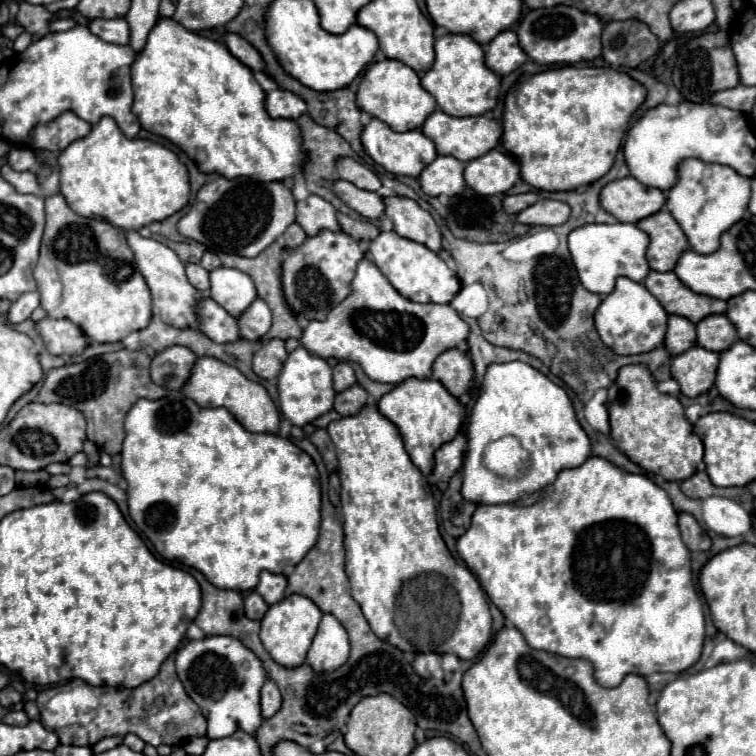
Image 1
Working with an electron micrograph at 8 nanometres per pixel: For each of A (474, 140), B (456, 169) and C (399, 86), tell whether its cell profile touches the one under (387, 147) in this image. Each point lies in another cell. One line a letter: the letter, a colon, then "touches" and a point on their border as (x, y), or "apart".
A: touches (430, 138)
B: touches (426, 166)
C: touches (395, 129)

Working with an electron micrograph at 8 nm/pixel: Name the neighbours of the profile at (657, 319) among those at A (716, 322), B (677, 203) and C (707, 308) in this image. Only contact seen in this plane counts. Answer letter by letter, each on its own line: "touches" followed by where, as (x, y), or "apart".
A: apart
B: apart
C: touches (656, 298)

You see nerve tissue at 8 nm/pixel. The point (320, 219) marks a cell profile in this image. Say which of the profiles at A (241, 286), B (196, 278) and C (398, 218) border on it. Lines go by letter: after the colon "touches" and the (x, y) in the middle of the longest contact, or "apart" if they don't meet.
A: apart
B: apart
C: apart

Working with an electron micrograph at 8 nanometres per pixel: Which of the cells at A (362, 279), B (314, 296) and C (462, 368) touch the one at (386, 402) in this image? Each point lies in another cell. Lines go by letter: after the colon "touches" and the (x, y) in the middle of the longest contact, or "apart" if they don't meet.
A: touches (412, 377)
B: apart
C: touches (445, 387)

